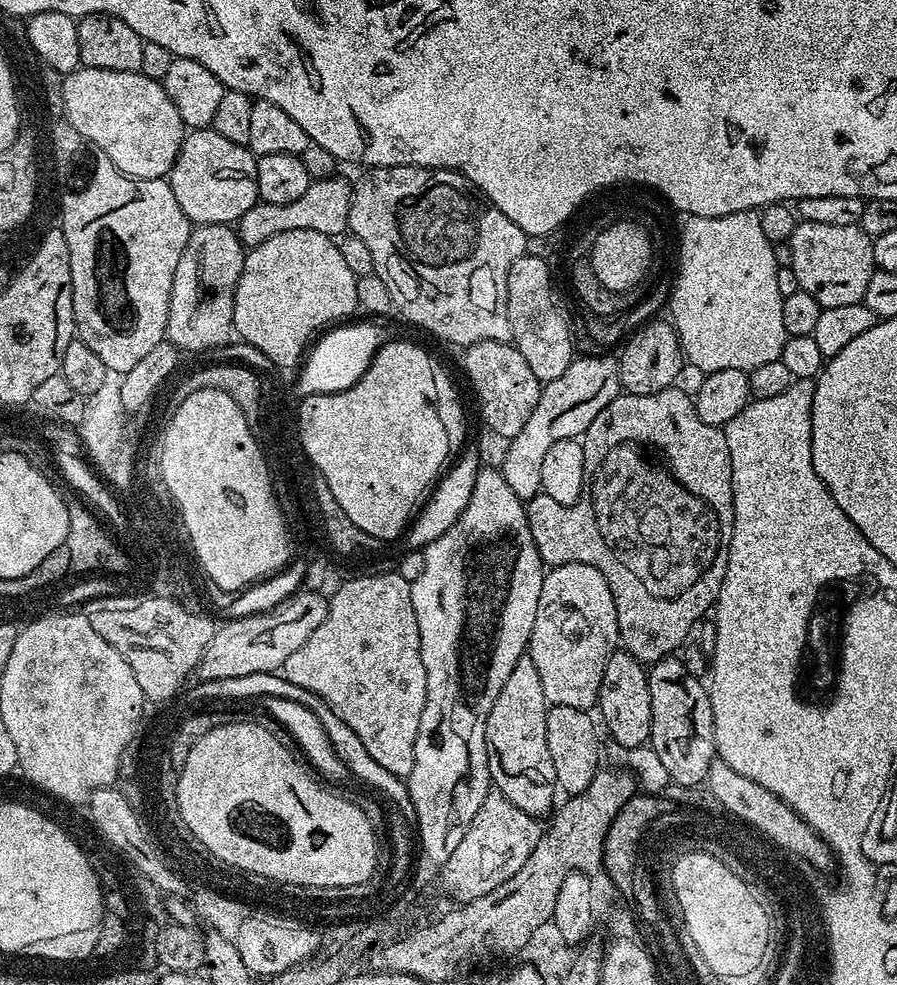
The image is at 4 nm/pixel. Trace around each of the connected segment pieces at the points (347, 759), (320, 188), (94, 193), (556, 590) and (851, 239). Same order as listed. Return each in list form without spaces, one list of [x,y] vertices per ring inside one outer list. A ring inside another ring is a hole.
[[[276,672],[246,674],[225,680],[206,680],[197,685],[196,692],[200,696],[253,696],[253,698],[277,696],[306,706],[312,711],[314,718],[318,718],[318,722],[322,722],[322,730],[326,730],[326,738],[330,738],[330,746],[334,746],[338,758],[347,766],[348,771],[356,777],[357,781],[365,785],[370,784],[368,786],[375,791],[384,792],[396,804],[403,816],[408,818],[408,821],[415,821],[416,811],[413,800],[409,796],[407,783],[401,777],[390,773],[390,770],[378,766],[378,762],[374,762],[374,758],[370,758],[370,750],[366,750],[366,746],[362,746],[362,738],[358,738],[358,734],[354,734],[354,730],[350,730],[350,726],[346,726],[346,722],[342,722],[342,718],[338,718],[338,714],[334,714],[334,710],[329,704],[322,698],[318,698],[318,694],[314,694],[310,690],[302,690],[302,686],[294,686],[294,682],[286,682],[284,675]]]
[[[337,174],[325,180],[313,180],[306,194],[298,198],[298,202],[286,202],[282,206],[257,202],[250,206],[250,210],[246,210],[246,214],[242,214],[242,218],[234,225],[245,249],[262,246],[262,242],[274,238],[274,234],[286,234],[286,230],[318,230],[318,234],[333,238],[344,236],[348,232],[353,185],[347,184],[342,176]]]
[[[97,151],[94,158],[96,169],[92,181],[81,192],[72,192],[61,202],[58,224],[64,230],[66,246],[70,246],[76,336],[102,358],[109,373],[123,374],[166,338],[174,270],[178,270],[178,258],[186,250],[193,225],[182,214],[182,206],[178,206],[167,179],[136,180],[119,172],[106,154]]]
[[[558,564],[549,567],[544,574],[542,582],[542,594],[538,598],[538,618],[534,618],[534,630],[528,639],[527,656],[532,659],[534,666],[538,669],[538,678],[542,678],[542,694],[548,699],[549,705],[574,706],[592,710],[597,707],[600,699],[600,687],[602,686],[602,674],[606,674],[606,662],[611,658],[612,653],[617,651],[620,644],[620,631],[618,630],[618,614],[614,610],[614,598],[610,594],[610,586],[602,574],[594,566],[585,564]]]
[[[823,222],[797,223],[790,241],[793,250],[792,269],[798,274],[800,291],[810,294],[820,304],[821,309],[836,306],[850,306],[861,303],[866,294],[866,286],[870,286],[872,273],[877,271],[874,262],[874,246],[872,237],[867,236],[859,224],[854,226],[826,226]]]

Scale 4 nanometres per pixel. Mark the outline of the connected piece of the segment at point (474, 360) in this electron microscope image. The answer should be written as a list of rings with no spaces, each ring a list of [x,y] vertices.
[[[483,340],[467,345],[464,352],[464,372],[468,375],[468,384],[476,395],[476,404],[480,407],[480,416],[484,424],[496,436],[511,438],[526,426],[534,406],[538,406],[542,381],[534,378],[526,358],[522,358],[515,344]]]

